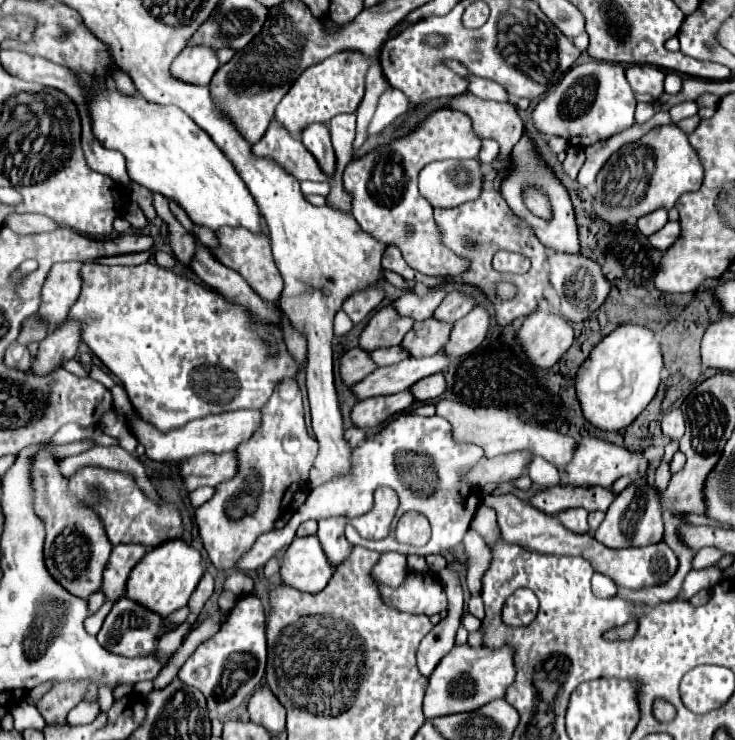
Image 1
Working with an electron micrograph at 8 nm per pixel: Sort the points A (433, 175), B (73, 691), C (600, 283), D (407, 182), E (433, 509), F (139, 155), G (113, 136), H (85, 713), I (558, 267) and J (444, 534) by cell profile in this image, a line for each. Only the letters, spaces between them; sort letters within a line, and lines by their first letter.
A
B
C I
D
E J
F G
H

